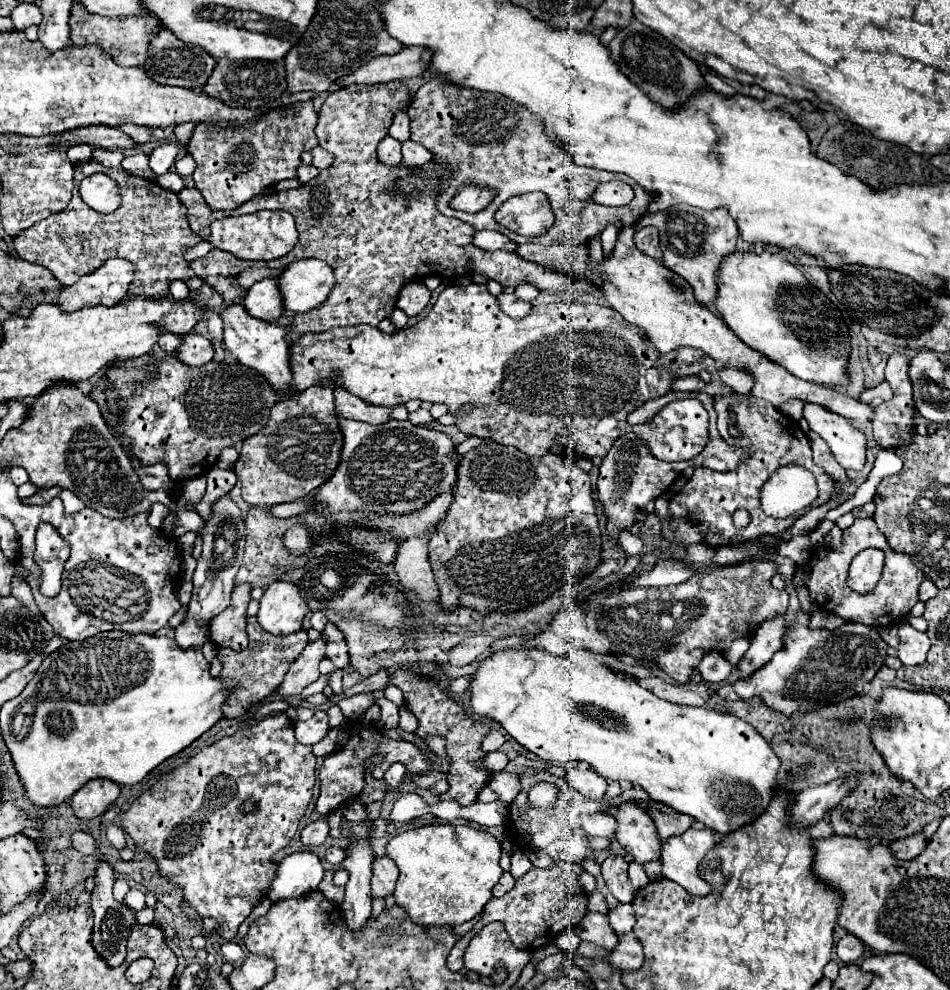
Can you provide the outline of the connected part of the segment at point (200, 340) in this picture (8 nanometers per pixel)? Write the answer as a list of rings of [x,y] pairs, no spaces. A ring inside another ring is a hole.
[[[191,332],[183,338],[183,344],[179,346],[177,354],[179,360],[187,366],[203,366],[213,358],[213,344],[205,336]]]

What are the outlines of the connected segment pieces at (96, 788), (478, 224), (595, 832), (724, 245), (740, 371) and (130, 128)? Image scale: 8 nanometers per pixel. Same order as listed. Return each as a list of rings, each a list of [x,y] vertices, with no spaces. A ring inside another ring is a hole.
[[[93,779],[89,780],[75,796],[71,798],[71,808],[77,818],[89,820],[101,816],[119,796],[119,786],[111,784],[111,780]]]
[[[429,80],[425,82],[415,96],[411,98],[411,104],[407,108],[411,118],[411,140],[423,144],[439,162],[451,164],[455,168],[453,178],[443,182],[443,192],[437,198],[437,208],[445,216],[459,218],[463,222],[469,222],[477,230],[499,230],[507,238],[511,238],[517,244],[579,244],[585,240],[591,240],[595,234],[601,234],[607,226],[607,222],[615,222],[619,228],[635,224],[651,202],[651,194],[645,192],[635,180],[623,174],[605,172],[605,170],[591,170],[591,168],[579,168],[559,144],[551,144],[543,132],[543,122],[527,112],[527,108],[515,104],[513,100],[507,100],[505,96],[495,96],[487,92],[475,92],[471,88],[455,88],[453,84],[443,84],[443,80]],[[609,180],[623,180],[635,190],[635,198],[631,204],[621,208],[611,208],[593,202],[593,192],[597,184],[609,182]],[[463,184],[479,184],[483,188],[495,190],[495,198],[489,202],[489,206],[483,212],[461,212],[453,210],[449,202],[453,196],[461,190]],[[539,190],[547,194],[555,224],[544,235],[538,237],[519,236],[505,226],[499,226],[493,218],[495,210],[509,200],[511,196],[525,194]],[[567,200],[581,200],[583,210],[579,216],[573,216],[565,210]]]
[[[599,812],[593,816],[581,818],[583,830],[587,830],[589,836],[603,836],[603,838],[615,838],[617,830],[617,818],[613,812]]]
[[[679,204],[669,208],[667,212],[655,212],[655,216],[643,216],[635,228],[639,226],[657,226],[661,232],[661,248],[663,248],[663,264],[683,276],[691,288],[695,290],[695,298],[701,304],[715,304],[717,300],[717,276],[719,264],[725,256],[737,250],[739,230],[735,222],[727,216],[727,212],[703,212],[701,208]]]
[[[723,366],[723,370],[719,374],[721,374],[721,380],[737,394],[749,394],[753,388],[753,376],[745,368]]]
[[[123,124],[119,126],[127,136],[131,136],[135,142],[145,144],[145,142],[155,142],[155,140],[167,140],[169,136],[173,136],[173,128],[175,126],[167,126],[167,128],[149,128],[149,126],[133,126],[133,124]]]

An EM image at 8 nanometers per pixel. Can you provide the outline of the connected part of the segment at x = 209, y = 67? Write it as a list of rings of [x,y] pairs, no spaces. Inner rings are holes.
[[[163,28],[159,32],[159,36],[155,36],[155,40],[151,44],[151,52],[147,56],[145,70],[159,84],[183,86],[183,88],[193,88],[193,90],[195,88],[203,88],[207,78],[211,76],[211,72],[215,68],[215,60],[207,52],[201,52],[201,54],[195,54],[195,52],[199,52],[195,46],[185,46],[173,32]]]

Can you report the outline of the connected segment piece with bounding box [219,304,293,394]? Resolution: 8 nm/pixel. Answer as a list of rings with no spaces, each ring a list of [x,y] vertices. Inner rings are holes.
[[[229,304],[219,316],[223,320],[223,342],[225,348],[233,354],[233,358],[247,368],[255,368],[275,392],[287,394],[291,390],[291,380],[293,380],[293,372],[289,366],[289,348],[285,344],[287,330],[283,326],[249,316],[247,310],[237,304]]]

